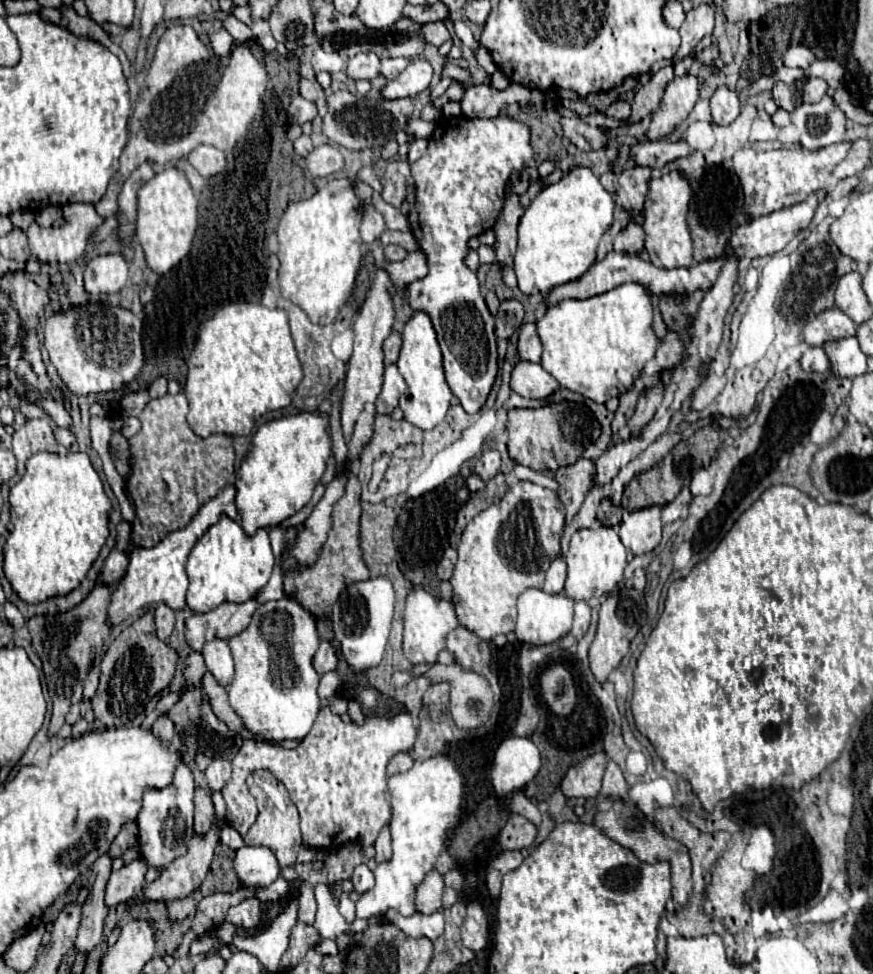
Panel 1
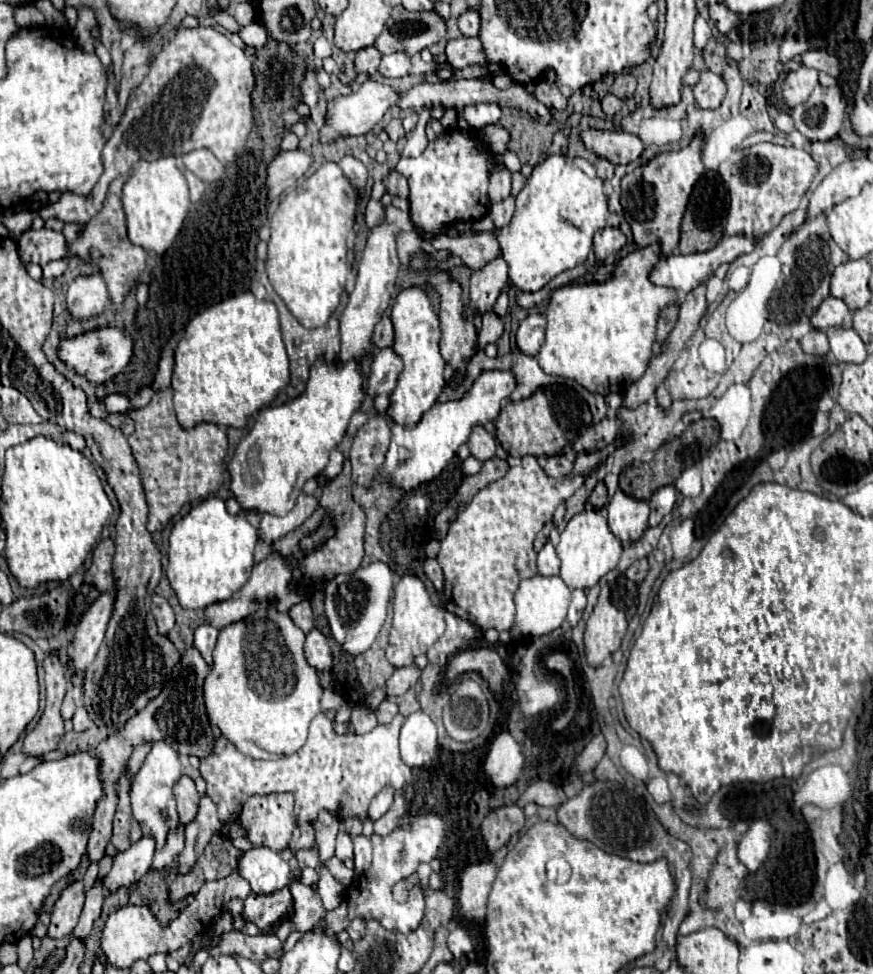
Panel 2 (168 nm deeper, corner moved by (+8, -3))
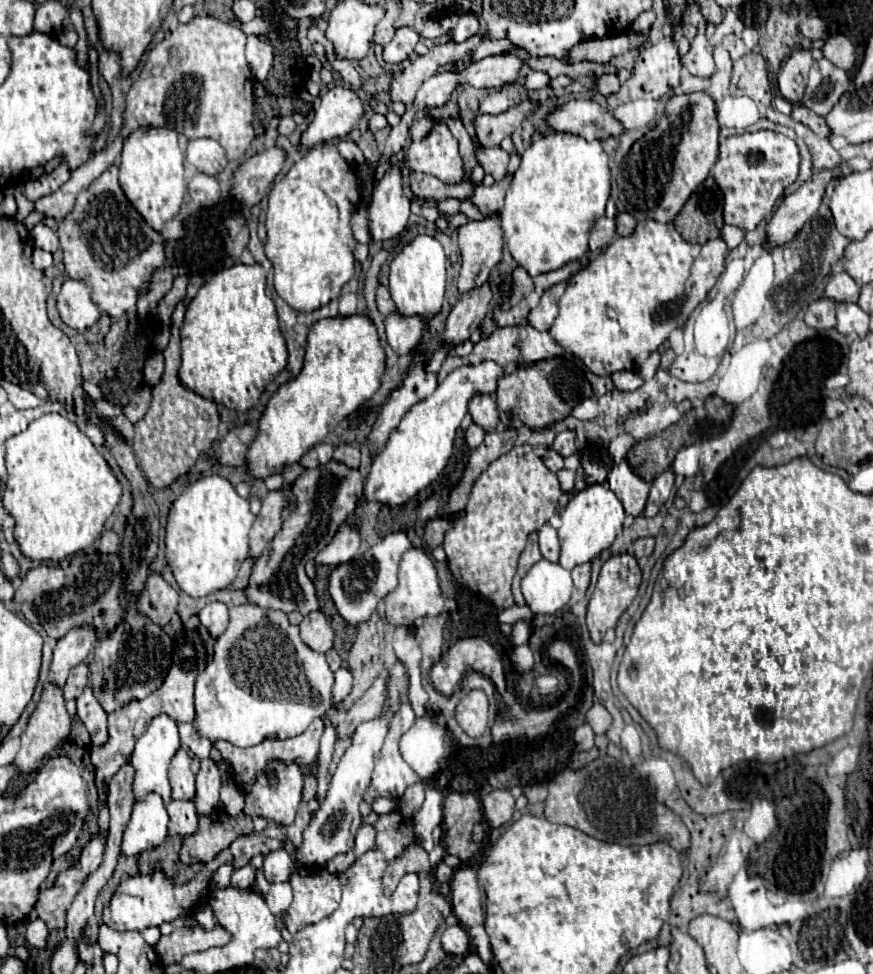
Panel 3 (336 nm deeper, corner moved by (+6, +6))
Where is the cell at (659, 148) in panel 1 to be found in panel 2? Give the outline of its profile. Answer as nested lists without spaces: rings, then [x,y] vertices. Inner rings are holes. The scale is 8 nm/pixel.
[[[587,129],[581,137],[589,151],[597,153],[603,159],[609,159],[613,165],[629,165],[647,149],[647,145],[637,135],[625,131]]]

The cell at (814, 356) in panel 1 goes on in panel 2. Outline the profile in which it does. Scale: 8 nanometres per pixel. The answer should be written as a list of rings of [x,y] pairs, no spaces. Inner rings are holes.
[[[809,331],[803,339],[801,339],[801,347],[807,355],[825,355],[829,351],[829,345],[827,345],[827,337],[823,331]]]

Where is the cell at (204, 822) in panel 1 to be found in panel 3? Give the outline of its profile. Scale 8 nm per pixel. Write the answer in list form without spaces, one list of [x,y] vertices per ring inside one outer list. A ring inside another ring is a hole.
[[[179,748],[169,766],[169,782],[173,788],[173,800],[191,800],[195,796],[195,774],[191,772],[191,756],[185,748]]]

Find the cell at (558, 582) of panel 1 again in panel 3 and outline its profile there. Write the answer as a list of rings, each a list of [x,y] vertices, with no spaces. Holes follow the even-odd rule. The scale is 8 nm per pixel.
[[[543,524],[539,528],[539,548],[545,560],[557,562],[559,560],[559,540],[557,540],[557,530],[551,524]]]

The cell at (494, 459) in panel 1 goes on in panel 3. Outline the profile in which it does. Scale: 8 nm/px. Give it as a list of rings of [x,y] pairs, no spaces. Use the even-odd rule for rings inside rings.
[[[473,394],[469,402],[469,414],[473,416],[473,422],[483,426],[485,430],[493,430],[499,424],[495,398],[489,394]]]

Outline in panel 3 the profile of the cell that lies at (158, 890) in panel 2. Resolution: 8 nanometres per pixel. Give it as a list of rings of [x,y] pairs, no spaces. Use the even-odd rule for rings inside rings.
[[[167,836],[163,844],[145,850],[139,854],[139,872],[149,874],[153,868],[161,868],[165,874],[173,876],[179,884],[185,884],[185,880],[191,880],[203,864],[183,864],[179,860],[183,836]]]

